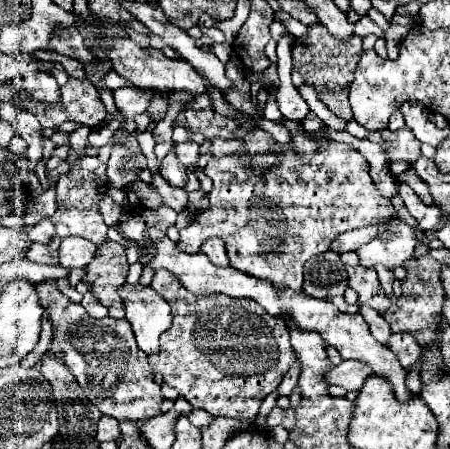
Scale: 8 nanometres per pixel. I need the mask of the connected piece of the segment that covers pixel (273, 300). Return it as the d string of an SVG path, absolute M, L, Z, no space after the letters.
M149 228L147 230L149 234L149 242L151 246L143 246L143 244L137 244L139 248L139 256L147 256L147 252L151 252L151 248L155 250L155 256L149 260L149 268L151 270L169 270L185 288L189 288L191 292L199 292L199 294L215 294L215 292L221 292L221 294L227 294L227 296L235 296L235 298L253 298L257 300L271 316L281 316L285 312L289 312L295 320L295 324L301 328L301 330L315 330L319 332L325 342L333 348L339 350L341 358L343 360L359 360L359 362L365 362L373 368L373 374L375 376L381 376L385 378L393 390L395 390L395 398L399 402L409 402L413 398L417 398L413 392L409 392L405 388L405 380L407 380L407 370L399 364L397 356L385 346L385 344L379 344L371 332L369 332L369 326L367 322L363 320L361 314L347 314L347 312L339 312L333 304L325 302L325 300L317 300L317 298L311 298L307 296L305 292L277 292L271 288L271 284L267 284L265 280L257 280L249 274L243 274L235 268L221 268L217 264L213 264L203 252L197 252L197 254L187 254L187 252L181 252L173 240L169 240L161 230L157 228Z

